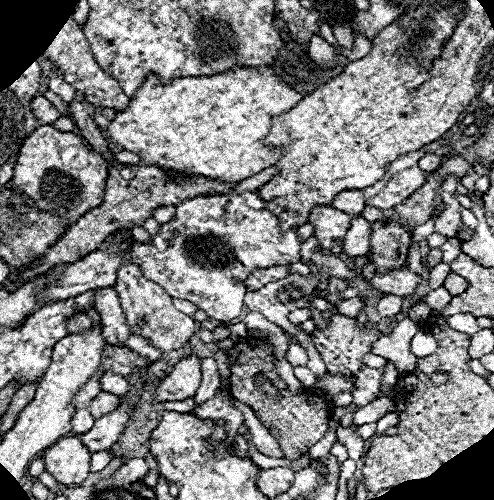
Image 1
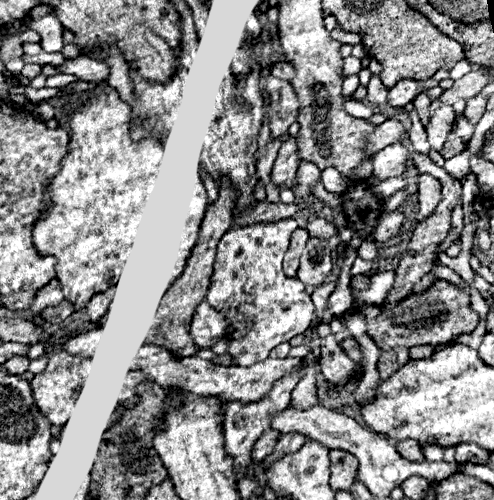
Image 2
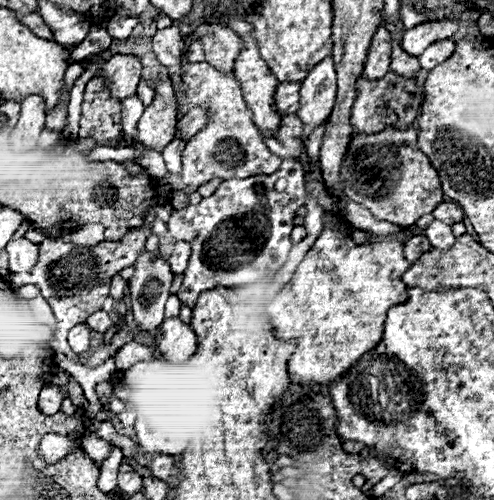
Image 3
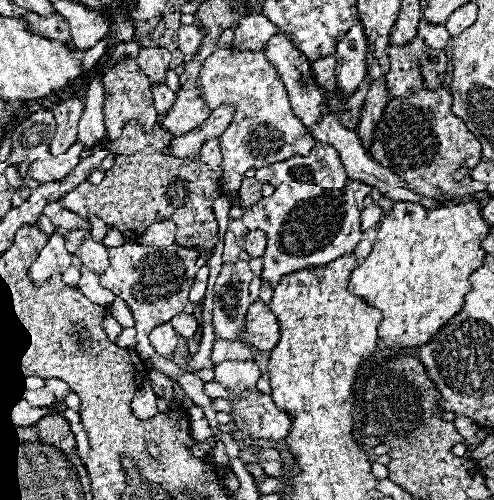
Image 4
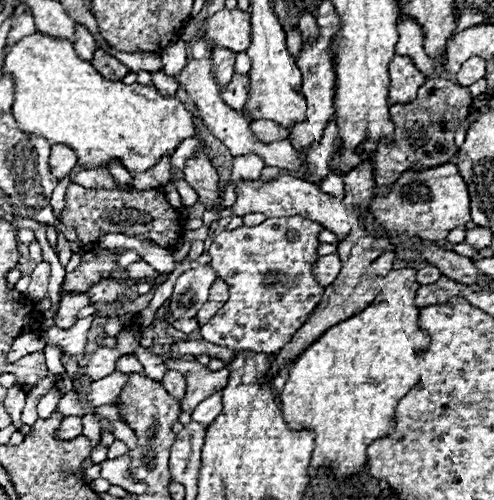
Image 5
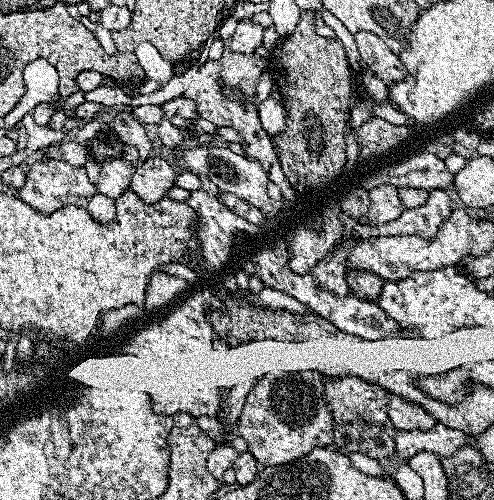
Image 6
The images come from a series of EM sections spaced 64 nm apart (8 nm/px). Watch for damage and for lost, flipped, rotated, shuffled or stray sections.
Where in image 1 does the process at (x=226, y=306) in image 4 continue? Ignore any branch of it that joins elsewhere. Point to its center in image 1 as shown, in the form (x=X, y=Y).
(x=275, y=300)

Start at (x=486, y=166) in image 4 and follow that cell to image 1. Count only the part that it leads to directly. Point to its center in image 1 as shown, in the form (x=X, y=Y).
(x=43, y=108)

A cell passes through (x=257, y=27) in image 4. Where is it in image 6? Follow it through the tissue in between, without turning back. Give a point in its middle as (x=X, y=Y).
(x=424, y=222)

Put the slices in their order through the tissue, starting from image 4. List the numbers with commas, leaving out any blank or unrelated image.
4, 3, 6, 1, 5, 2

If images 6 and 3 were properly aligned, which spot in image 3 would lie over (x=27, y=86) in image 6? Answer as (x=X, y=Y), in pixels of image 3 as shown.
(x=62, y=461)

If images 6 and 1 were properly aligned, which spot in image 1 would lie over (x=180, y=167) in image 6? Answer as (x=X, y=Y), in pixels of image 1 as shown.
(x=319, y=257)

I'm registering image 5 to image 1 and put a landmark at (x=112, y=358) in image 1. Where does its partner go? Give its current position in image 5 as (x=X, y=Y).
(x=265, y=131)

